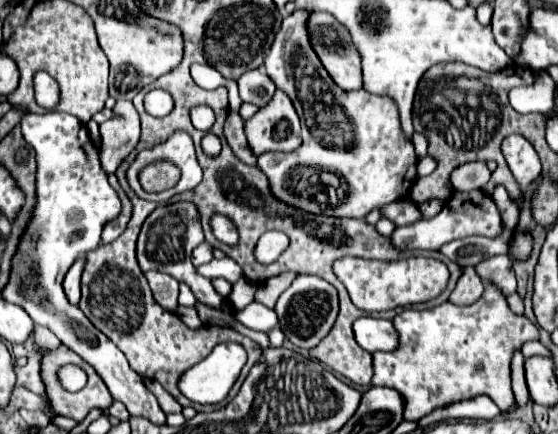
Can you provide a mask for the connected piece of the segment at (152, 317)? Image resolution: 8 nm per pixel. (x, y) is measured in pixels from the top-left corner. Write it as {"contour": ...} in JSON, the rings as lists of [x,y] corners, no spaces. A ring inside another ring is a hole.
{"contour":[[[130,188],[126,190],[126,194],[132,200],[132,218],[130,218],[126,230],[114,242],[100,244],[98,248],[90,250],[90,254],[86,254],[86,266],[82,272],[80,304],[86,304],[86,318],[90,318],[90,322],[102,334],[110,336],[110,340],[124,352],[130,366],[138,374],[158,380],[182,406],[192,406],[196,410],[210,412],[210,410],[214,410],[214,406],[194,404],[186,396],[182,396],[182,392],[178,390],[178,378],[182,376],[182,372],[186,372],[190,366],[204,360],[216,344],[228,342],[228,340],[238,342],[248,352],[248,362],[242,370],[242,376],[236,380],[234,388],[228,394],[228,398],[232,400],[236,396],[236,392],[240,390],[242,380],[246,378],[244,374],[250,370],[252,364],[258,362],[262,348],[258,344],[252,344],[250,338],[240,336],[238,332],[234,332],[230,328],[202,326],[198,330],[190,330],[176,314],[166,312],[156,304],[156,300],[152,298],[152,292],[148,288],[148,282],[136,262],[136,238],[138,238],[138,232],[140,232],[144,220],[158,204],[140,200]]]}

